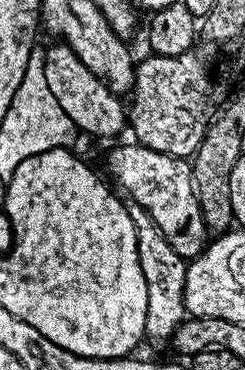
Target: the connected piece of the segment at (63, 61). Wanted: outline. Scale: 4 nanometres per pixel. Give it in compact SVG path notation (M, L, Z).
M57 41L54 47L44 48L43 74L47 77L47 86L51 88L55 101L59 101L63 113L71 117L73 126L78 132L89 135L98 135L101 139L109 139L112 135L117 135L121 130L127 127L127 111L121 103L118 96L102 81L75 53L68 47L64 41Z

